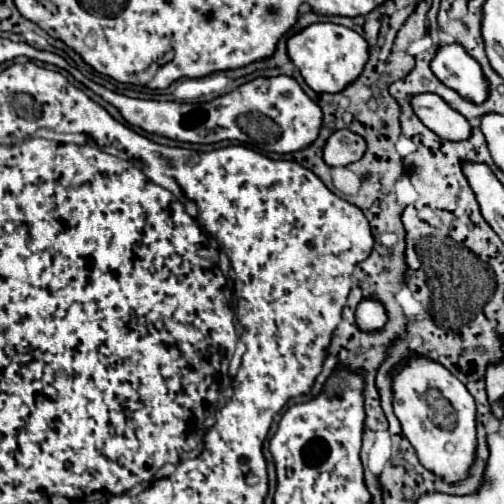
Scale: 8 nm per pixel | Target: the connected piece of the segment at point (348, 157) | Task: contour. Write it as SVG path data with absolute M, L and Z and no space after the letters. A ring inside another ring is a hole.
M338 130L324 146L324 162L328 166L348 166L360 160L364 152L366 142L360 134L352 134L350 130Z

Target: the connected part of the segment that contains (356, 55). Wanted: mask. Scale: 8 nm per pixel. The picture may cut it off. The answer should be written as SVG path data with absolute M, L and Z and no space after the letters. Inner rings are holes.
M320 22L298 32L288 44L288 54L314 92L336 94L344 90L344 86L350 86L364 70L368 62L368 42L346 26Z

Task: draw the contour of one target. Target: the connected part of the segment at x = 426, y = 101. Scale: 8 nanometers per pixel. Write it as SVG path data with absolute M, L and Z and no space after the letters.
M418 94L412 98L412 108L416 116L436 132L440 138L450 142L460 142L472 136L470 122L456 110L452 110L440 96L436 94Z

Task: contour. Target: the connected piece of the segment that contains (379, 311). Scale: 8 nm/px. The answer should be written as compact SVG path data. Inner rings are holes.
M364 298L364 300L358 302L354 318L356 318L358 330L362 330L362 332L378 332L378 330L382 330L386 326L388 312L386 312L386 308L384 308L384 304L380 300Z

